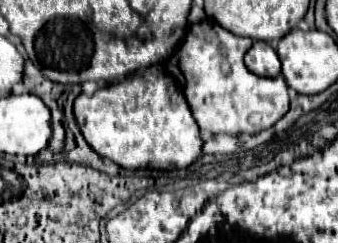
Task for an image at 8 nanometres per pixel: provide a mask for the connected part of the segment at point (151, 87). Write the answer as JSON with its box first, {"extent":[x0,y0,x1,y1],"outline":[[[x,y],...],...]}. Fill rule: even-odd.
{"extent":[74,65,204,169],"outline":[[[156,65],[116,85],[96,89],[94,95],[78,95],[74,117],[86,143],[100,157],[124,169],[188,167],[202,153],[204,145],[182,87]]]}

